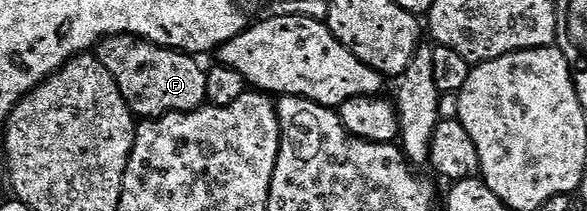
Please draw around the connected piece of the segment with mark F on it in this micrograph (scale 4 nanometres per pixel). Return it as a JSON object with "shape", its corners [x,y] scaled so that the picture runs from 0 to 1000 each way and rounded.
{"shape":[[[196,166],[165,209],[164,270],[191,346],[223,526],[244,569],[261,573],[295,526],[332,526],[351,488],[353,322],[315,242],[267,223],[232,166]]]}

